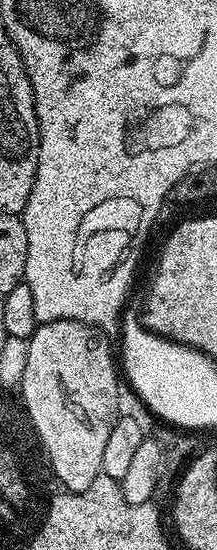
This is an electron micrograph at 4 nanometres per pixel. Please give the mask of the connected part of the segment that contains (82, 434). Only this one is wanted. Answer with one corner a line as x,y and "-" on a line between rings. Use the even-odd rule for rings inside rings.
61,319
52,323
39,323
35,327
34,332
24,343
23,362
26,365
26,404
28,405
28,413
34,415
34,423
36,429
42,431
42,440
45,447
50,447
50,455
54,467
58,467
58,475
61,479
66,479
65,483
70,487
88,487
92,485
92,481
96,481
96,477
102,474
102,462
104,461
104,448
108,446
108,437
112,434
112,425
117,421
120,414
118,408
118,379
120,383
120,367
116,362
116,351
110,348
110,343
105,334
90,323
81,323
80,321
72,321
71,319

